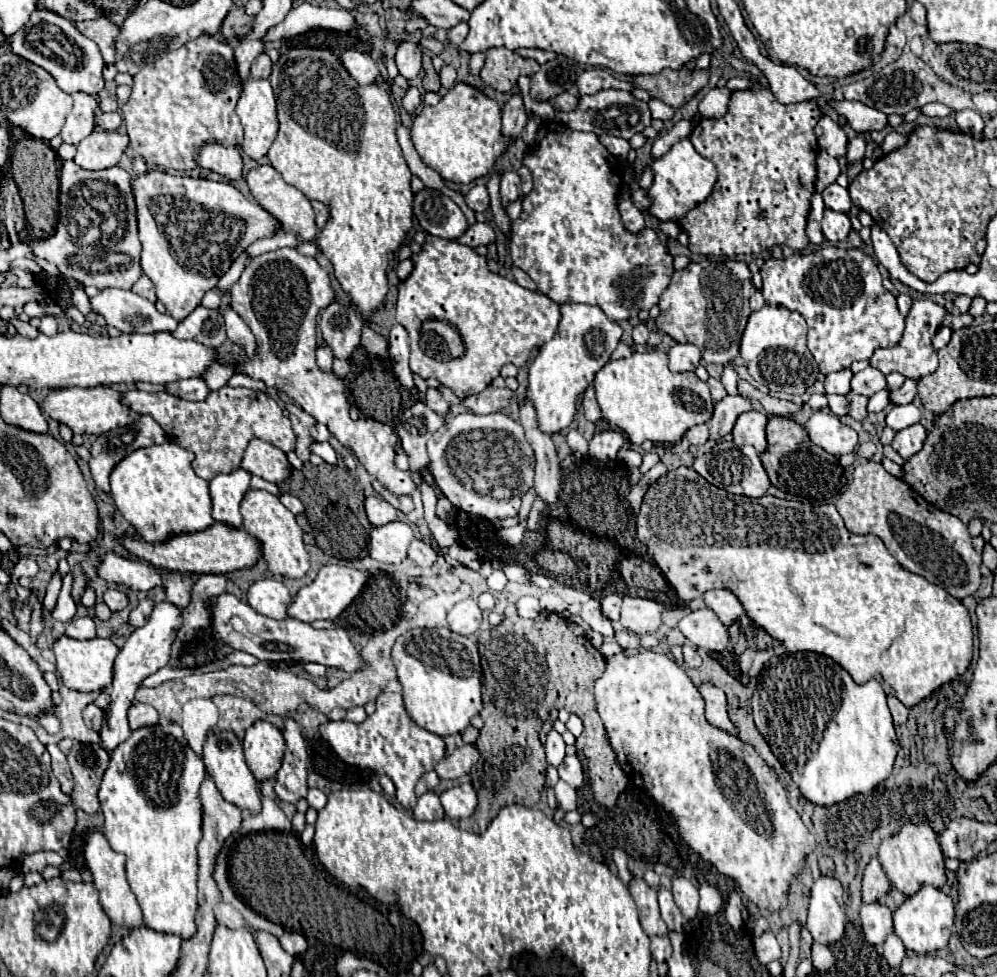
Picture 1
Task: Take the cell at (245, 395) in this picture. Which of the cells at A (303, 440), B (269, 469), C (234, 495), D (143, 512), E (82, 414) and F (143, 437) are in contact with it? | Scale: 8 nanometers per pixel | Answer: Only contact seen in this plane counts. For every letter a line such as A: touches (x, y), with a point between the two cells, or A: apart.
A: touches (293, 431)
B: touches (264, 441)
C: touches (223, 473)
D: touches (192, 460)
E: touches (128, 406)
F: touches (157, 422)

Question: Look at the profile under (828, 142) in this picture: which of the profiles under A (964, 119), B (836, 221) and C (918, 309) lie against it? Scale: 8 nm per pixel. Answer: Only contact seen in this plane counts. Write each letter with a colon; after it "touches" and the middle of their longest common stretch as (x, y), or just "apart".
A: apart
B: apart
C: apart

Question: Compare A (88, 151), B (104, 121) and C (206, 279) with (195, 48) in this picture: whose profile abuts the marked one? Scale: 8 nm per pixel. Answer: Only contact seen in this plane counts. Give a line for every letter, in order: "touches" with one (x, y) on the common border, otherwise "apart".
A: touches (128, 140)
B: touches (121, 116)
C: touches (176, 172)

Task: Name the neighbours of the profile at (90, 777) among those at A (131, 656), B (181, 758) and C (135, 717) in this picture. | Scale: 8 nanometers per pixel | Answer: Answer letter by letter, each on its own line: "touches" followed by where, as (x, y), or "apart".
A: touches (104, 749)
B: touches (101, 783)
C: apart

